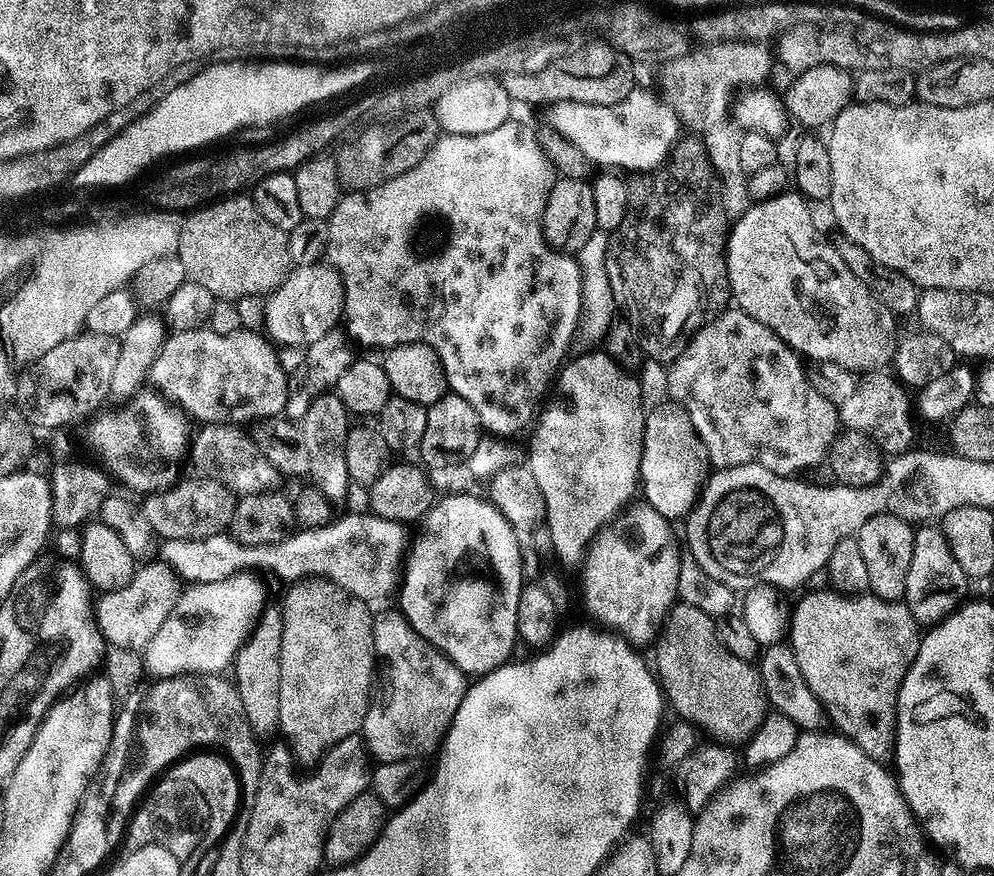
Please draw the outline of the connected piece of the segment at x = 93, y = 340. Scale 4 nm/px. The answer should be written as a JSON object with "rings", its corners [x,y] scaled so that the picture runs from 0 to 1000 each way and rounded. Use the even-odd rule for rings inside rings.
{"rings":[[[85,377],[58,390],[54,400],[46,400],[42,409],[32,412],[24,422],[24,430],[19,430],[15,460],[36,491],[68,489],[82,483],[88,475],[96,476],[106,465],[105,455],[112,453],[111,432],[120,403],[121,389],[111,381]]]}

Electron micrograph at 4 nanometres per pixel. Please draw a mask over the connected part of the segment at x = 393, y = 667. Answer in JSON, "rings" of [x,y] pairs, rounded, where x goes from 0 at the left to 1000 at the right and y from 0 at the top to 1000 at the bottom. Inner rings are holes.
{"rings":[[[379,697],[374,710],[374,723],[380,755],[380,789],[370,809],[364,832],[364,844],[371,860],[381,870],[427,865],[430,858],[438,860],[455,828],[457,815],[461,815],[461,806],[465,806],[465,797],[472,782],[468,767],[452,749],[424,728],[401,697]]]}

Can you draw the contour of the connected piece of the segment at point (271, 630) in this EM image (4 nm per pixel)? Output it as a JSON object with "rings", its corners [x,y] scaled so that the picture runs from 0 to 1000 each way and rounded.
{"rings":[[[267,693],[254,715],[245,735],[237,743],[235,780],[239,788],[239,797],[243,797],[243,806],[247,809],[247,820],[260,842],[279,839],[282,830],[282,803],[280,788],[284,788],[284,719],[286,718],[286,700],[281,693]]]}

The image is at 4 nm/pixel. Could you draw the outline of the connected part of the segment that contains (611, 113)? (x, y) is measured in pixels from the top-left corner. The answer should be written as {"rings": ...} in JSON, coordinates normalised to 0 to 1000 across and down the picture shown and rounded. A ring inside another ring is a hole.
{"rings":[[[641,98],[636,102],[634,108],[618,119],[556,119],[553,123],[553,142],[577,162],[597,188],[608,187],[604,189],[612,194],[627,194],[632,199],[658,196],[672,187],[686,155],[683,129],[663,104],[661,105]]]}

